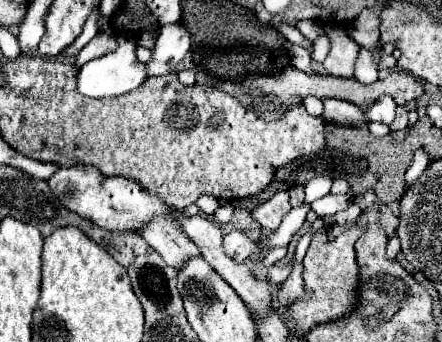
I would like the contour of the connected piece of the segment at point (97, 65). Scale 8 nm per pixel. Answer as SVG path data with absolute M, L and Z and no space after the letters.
M119 35L117 37L117 49L105 57L93 59L89 63L85 63L79 73L77 73L77 91L85 97L95 97L95 99L103 99L103 97L117 97L117 95L125 95L129 91L133 91L137 85L143 83L143 79L147 79L145 75L145 65L137 61L135 57L135 41L127 35Z

